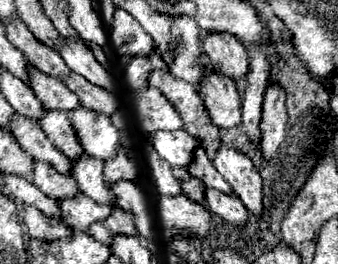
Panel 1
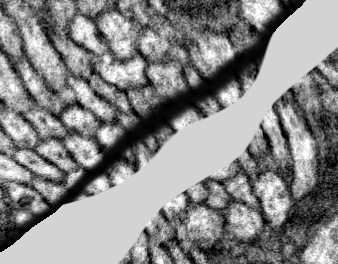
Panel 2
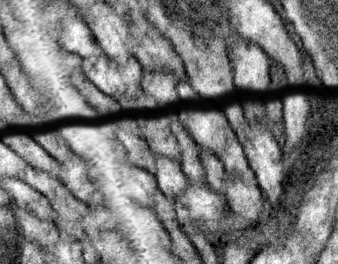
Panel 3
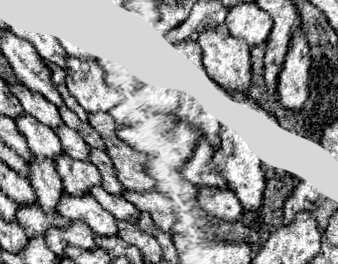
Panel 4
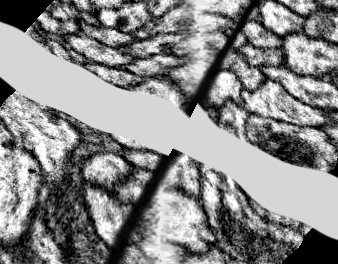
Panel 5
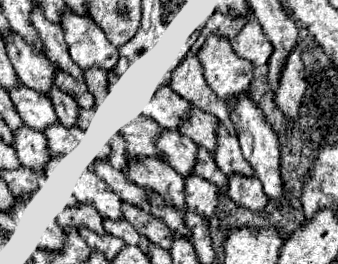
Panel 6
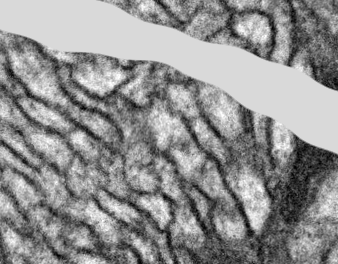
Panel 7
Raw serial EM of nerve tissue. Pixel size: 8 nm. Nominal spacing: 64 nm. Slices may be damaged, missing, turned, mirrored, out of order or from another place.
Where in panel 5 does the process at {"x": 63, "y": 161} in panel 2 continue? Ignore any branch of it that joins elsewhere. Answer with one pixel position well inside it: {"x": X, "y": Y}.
{"x": 299, "y": 2}

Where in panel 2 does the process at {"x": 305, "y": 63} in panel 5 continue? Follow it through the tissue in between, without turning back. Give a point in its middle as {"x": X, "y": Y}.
{"x": 85, "y": 124}

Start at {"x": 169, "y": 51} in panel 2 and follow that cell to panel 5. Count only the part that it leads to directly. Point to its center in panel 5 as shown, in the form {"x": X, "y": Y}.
{"x": 301, "y": 150}

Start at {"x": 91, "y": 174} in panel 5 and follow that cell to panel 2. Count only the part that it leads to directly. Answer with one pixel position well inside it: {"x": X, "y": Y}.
{"x": 245, "y": 223}

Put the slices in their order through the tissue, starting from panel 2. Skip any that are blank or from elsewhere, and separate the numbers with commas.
2, 3, 1, 7, 4, 6, 5

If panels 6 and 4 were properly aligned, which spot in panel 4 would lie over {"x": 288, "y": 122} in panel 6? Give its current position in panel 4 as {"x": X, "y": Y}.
{"x": 287, "y": 101}

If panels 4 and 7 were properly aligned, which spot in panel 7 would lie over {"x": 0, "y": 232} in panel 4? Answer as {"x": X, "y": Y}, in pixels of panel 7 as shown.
{"x": 0, "y": 227}

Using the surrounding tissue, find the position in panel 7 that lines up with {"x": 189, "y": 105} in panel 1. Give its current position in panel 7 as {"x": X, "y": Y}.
{"x": 201, "y": 126}

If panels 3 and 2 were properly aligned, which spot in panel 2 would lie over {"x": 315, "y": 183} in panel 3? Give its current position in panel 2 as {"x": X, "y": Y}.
{"x": 322, "y": 217}

